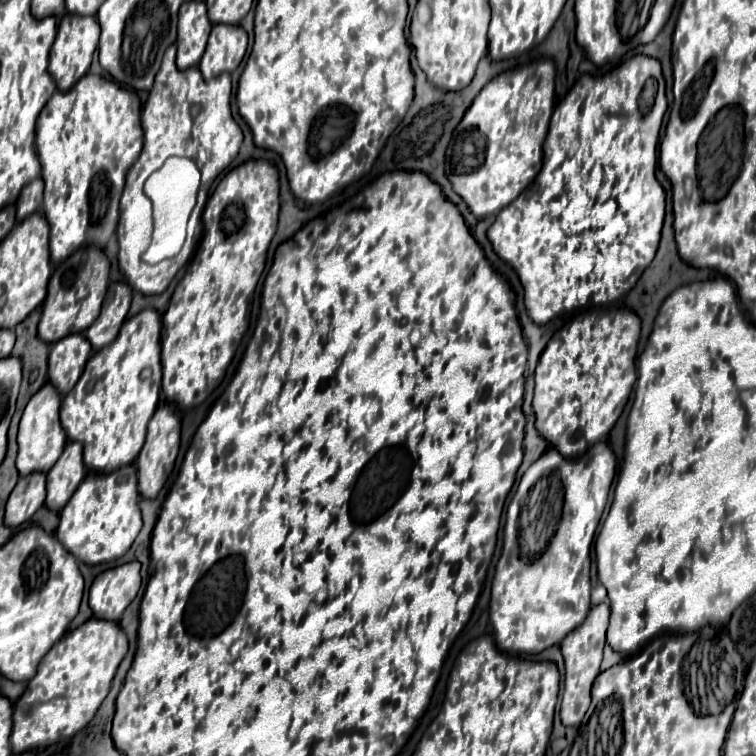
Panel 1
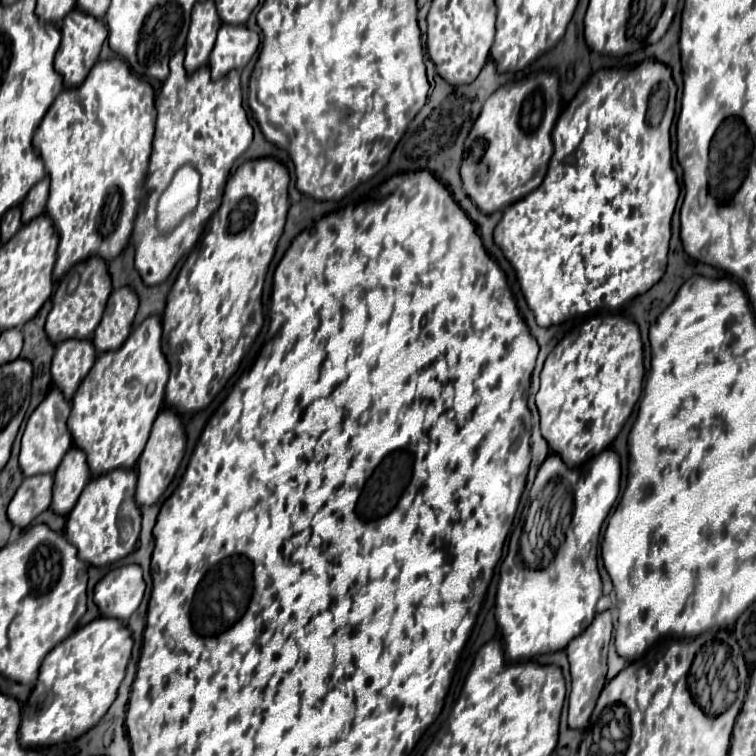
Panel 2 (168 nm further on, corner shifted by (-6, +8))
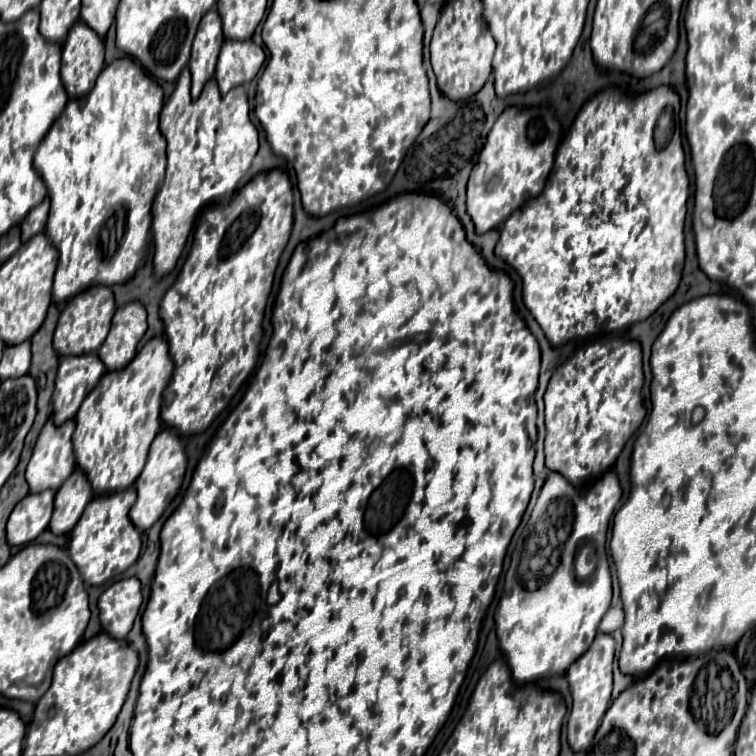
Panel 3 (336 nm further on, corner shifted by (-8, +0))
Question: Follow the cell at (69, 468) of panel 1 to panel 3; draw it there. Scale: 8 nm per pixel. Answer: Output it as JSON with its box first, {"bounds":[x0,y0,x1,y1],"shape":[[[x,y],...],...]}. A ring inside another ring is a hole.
{"bounds":[50,468,94,534],"shape":[[[76,468],[56,492],[50,530],[54,534],[68,534],[76,526],[82,510],[92,500],[92,496],[94,492],[86,474],[80,468]]]}

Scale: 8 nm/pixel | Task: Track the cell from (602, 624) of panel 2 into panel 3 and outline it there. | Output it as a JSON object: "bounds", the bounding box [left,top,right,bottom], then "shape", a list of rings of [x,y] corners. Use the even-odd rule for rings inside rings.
{"bounds":[566,632,614,752],"shape":[[[598,632],[592,646],[578,660],[574,660],[566,672],[572,690],[572,710],[568,718],[568,744],[572,746],[574,752],[586,750],[592,744],[600,720],[610,706],[612,660],[614,660],[614,638],[610,634]]]}

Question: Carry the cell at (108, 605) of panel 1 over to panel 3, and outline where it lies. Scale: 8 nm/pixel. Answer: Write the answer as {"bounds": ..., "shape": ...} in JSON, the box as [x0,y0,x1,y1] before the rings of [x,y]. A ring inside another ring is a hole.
{"bounds":[98,576,142,638],"shape":[[[136,576],[114,582],[108,590],[98,598],[100,608],[100,624],[106,634],[112,638],[126,638],[130,632],[134,618],[142,606],[140,580]]]}

